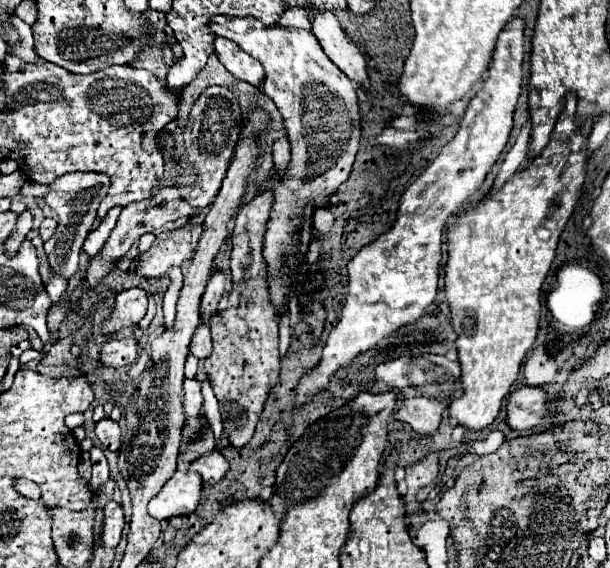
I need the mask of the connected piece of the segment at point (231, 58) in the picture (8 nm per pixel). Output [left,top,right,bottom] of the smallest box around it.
[214,38,264,86]

